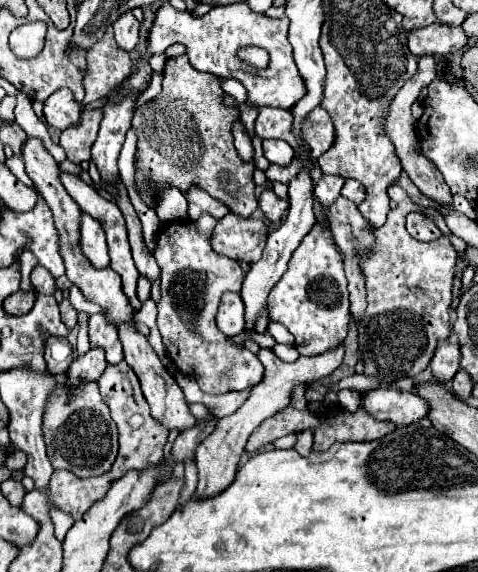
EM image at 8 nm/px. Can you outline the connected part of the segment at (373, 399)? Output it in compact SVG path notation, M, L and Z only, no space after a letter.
M379 388L363 394L365 410L377 420L389 420L397 426L409 426L427 416L429 404L415 392L397 388Z

